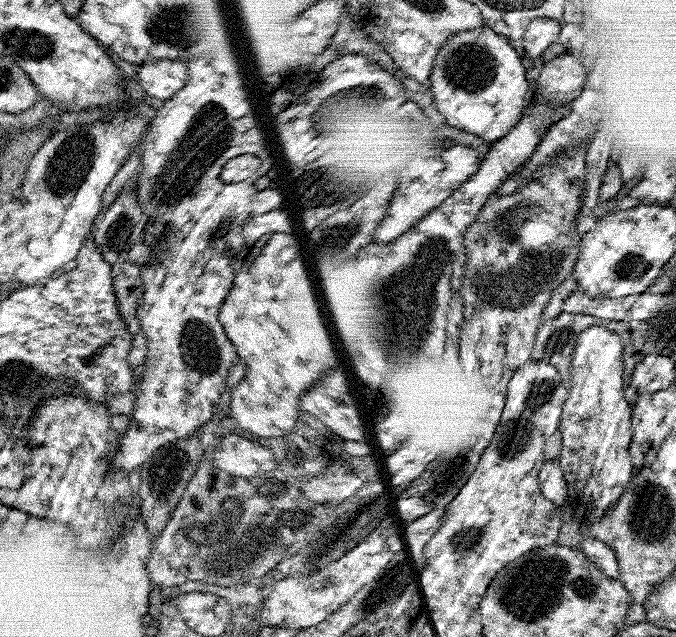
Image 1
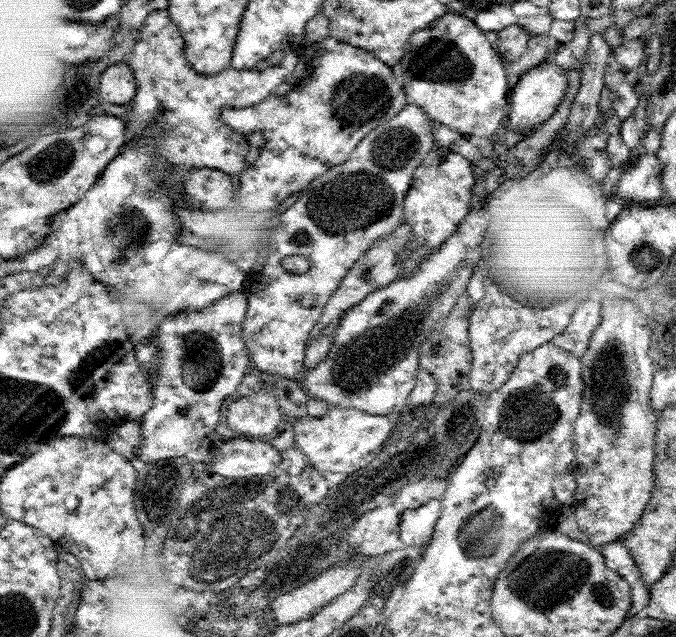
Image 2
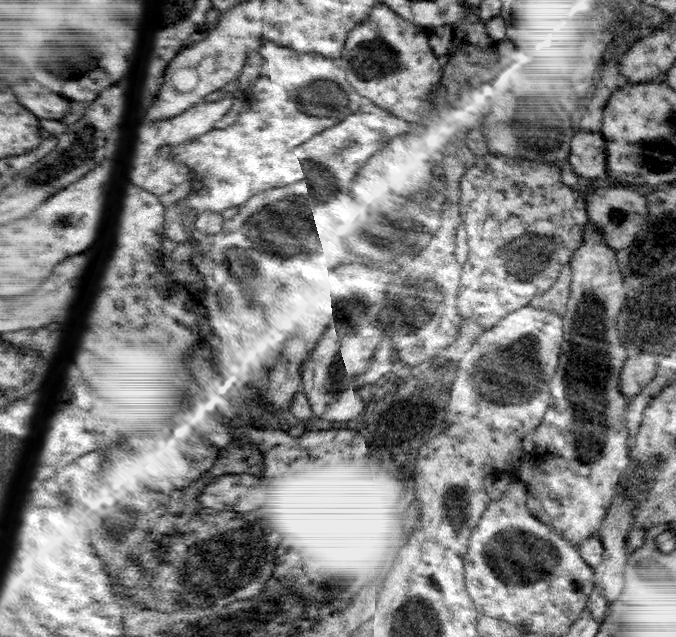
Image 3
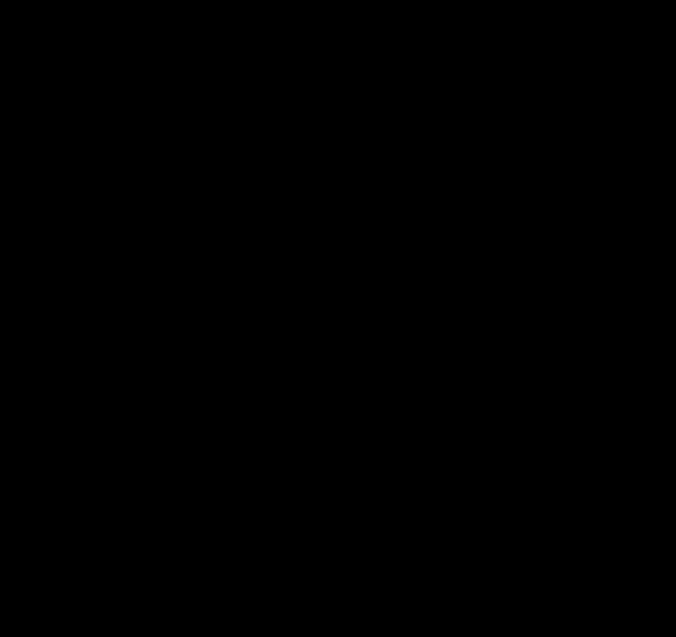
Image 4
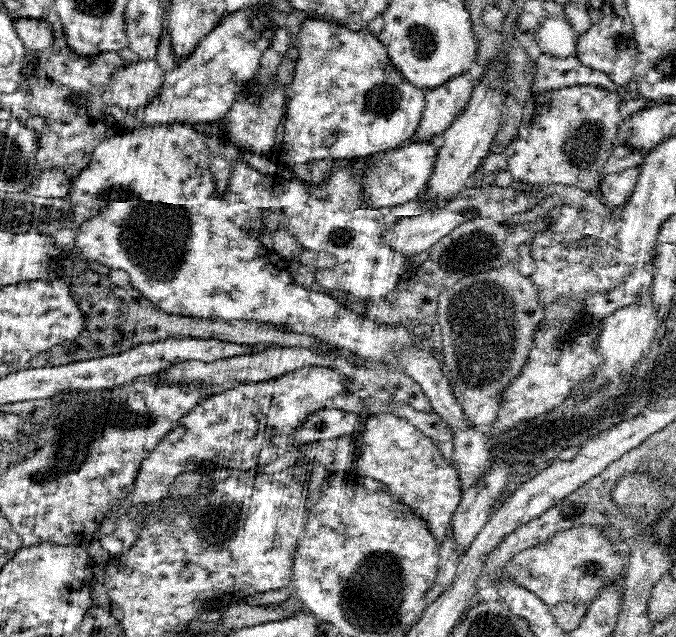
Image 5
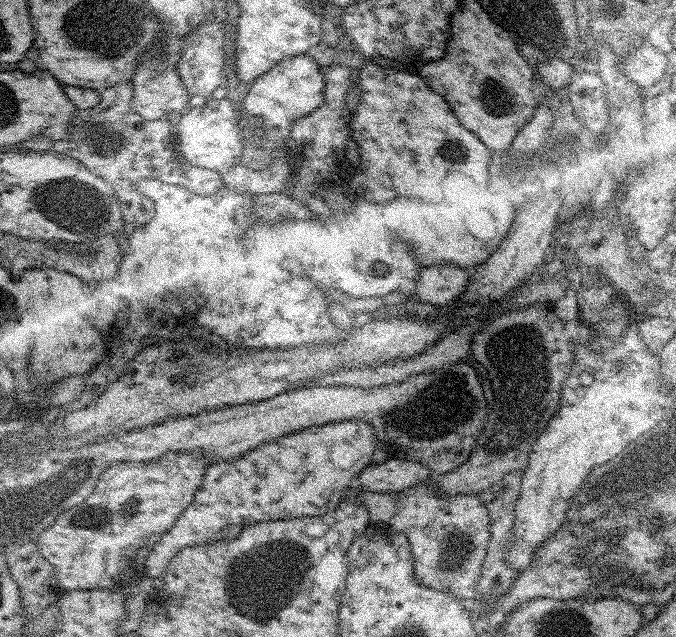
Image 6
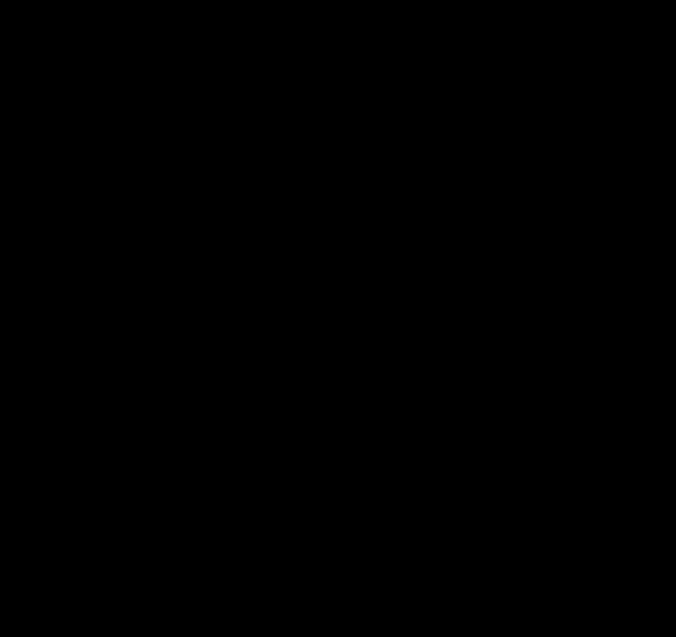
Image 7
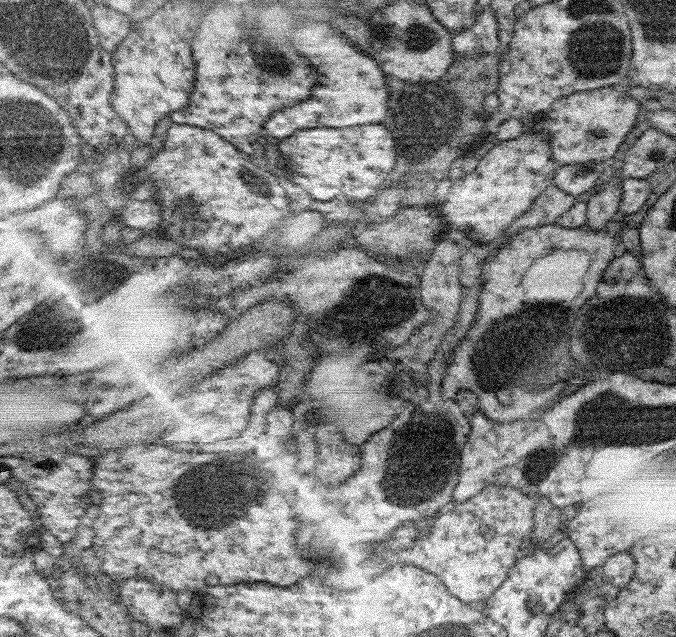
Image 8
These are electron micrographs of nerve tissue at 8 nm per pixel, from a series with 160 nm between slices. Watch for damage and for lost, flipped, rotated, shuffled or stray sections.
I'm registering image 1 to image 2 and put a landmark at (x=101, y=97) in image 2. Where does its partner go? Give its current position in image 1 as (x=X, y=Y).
(x=139, y=84)

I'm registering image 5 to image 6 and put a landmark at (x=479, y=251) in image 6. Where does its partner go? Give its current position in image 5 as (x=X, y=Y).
(x=387, y=203)

